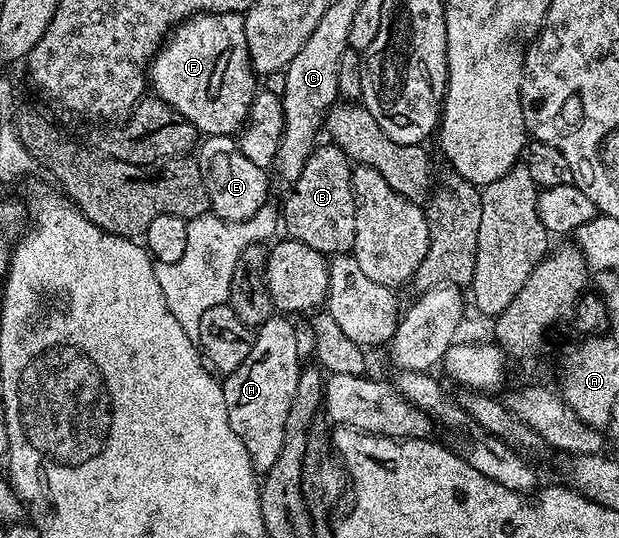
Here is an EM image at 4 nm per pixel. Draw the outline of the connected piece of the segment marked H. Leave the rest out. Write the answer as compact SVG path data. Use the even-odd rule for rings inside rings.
M274 314L257 329L251 352L223 381L232 430L241 437L255 471L264 474L276 464L286 441L288 413L296 396L302 361L296 351L293 321Z

